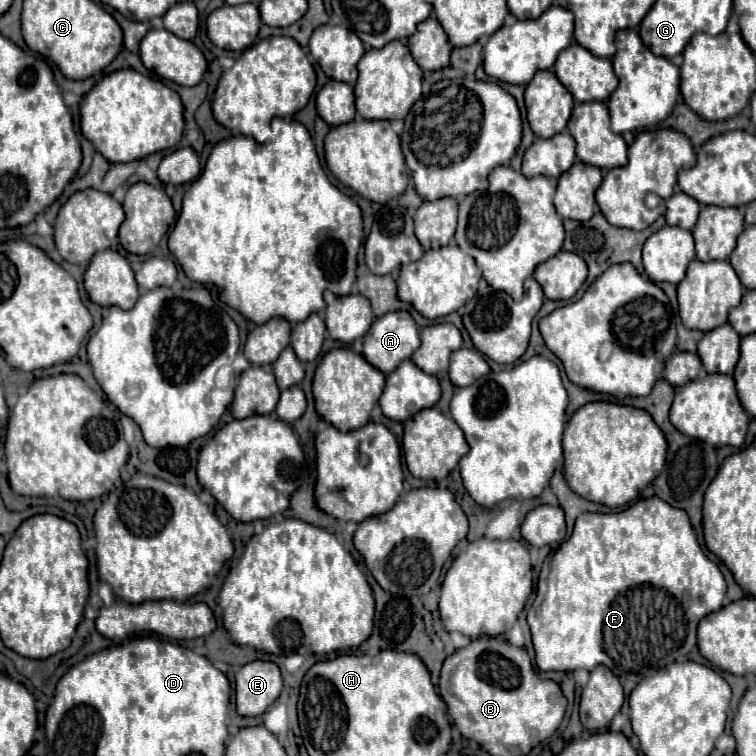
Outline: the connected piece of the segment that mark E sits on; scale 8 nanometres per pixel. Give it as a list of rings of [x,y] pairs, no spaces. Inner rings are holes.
[[[253,661],[235,675],[237,713],[243,717],[261,715],[281,693],[281,671],[271,661]]]

